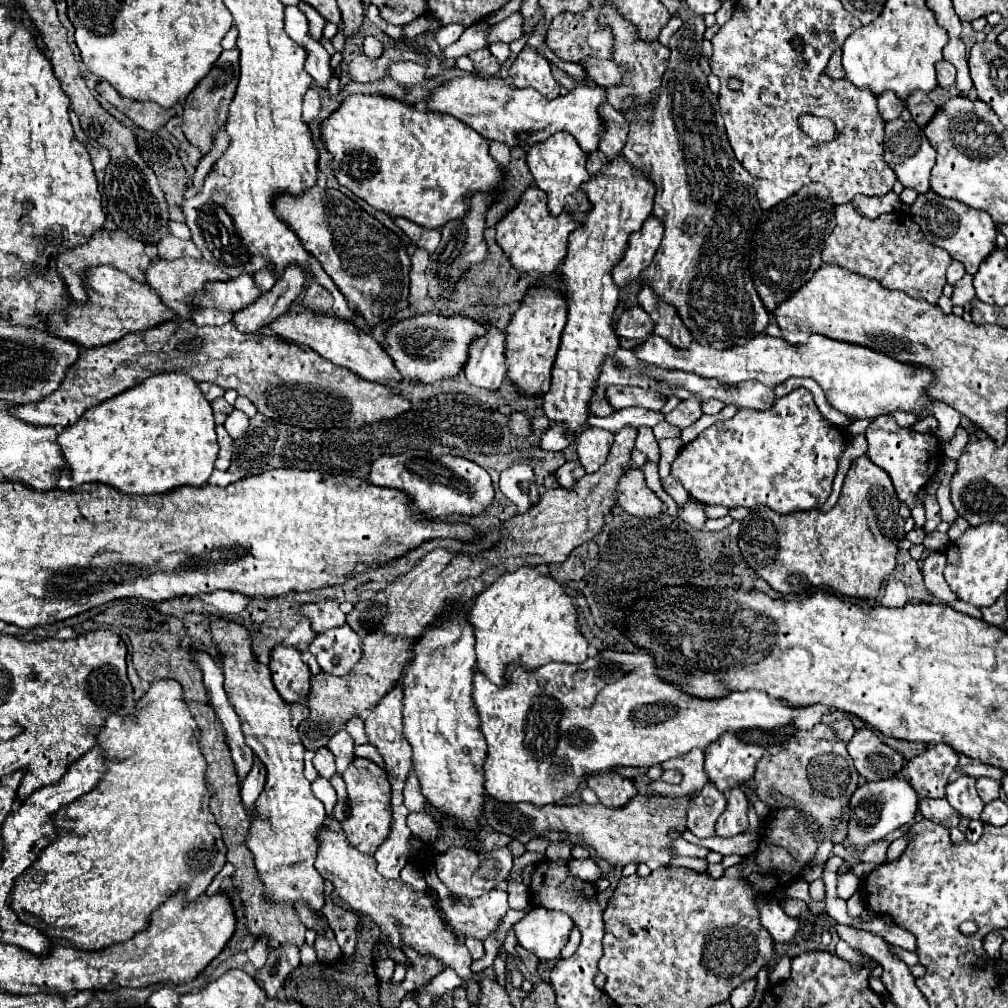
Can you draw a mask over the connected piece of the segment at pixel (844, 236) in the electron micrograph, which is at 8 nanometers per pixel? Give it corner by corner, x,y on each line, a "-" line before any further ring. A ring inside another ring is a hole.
852,204
836,206
836,228
828,236
824,248
822,248
822,260
826,264
838,264
854,274
878,280
884,288
890,290
902,290
912,298
926,300
930,304
938,304
938,298
942,296
942,288
946,284
946,270
952,264
952,258
946,250
938,246
932,246
926,242
920,226
912,220
906,212
888,212
878,216
876,220
868,220
854,212

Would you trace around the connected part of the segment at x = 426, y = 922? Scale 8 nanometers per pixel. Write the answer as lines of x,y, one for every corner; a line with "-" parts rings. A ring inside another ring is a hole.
322,830
320,834
320,850
316,858
316,870
322,874
322,878
330,880
334,884
334,890
338,896
350,906
350,910
360,912
368,920
372,920
384,938
388,938
392,948
414,948
420,956
432,956
436,958
444,968
452,968
462,978
462,988
466,990
466,998
472,1006
478,1004
480,996
480,982
476,980
474,972
470,970
472,958
464,944
458,942
458,936
448,930
444,924
434,898
426,896
424,892
412,890
402,880
386,880
376,872
374,858
368,854
362,854
354,850
344,834
332,834
328,830

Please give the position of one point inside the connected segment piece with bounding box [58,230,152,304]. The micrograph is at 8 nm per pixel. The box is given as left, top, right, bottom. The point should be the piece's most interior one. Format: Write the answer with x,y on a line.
114,249

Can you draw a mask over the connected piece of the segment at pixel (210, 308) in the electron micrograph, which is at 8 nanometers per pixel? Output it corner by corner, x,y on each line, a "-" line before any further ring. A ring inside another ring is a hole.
252,276
232,278
228,282
214,282
206,286
200,298
196,298
196,302
204,306
204,310
196,310
194,314
190,314
190,318
200,326
230,322
230,314
234,314
234,310
246,308
258,296
260,292

